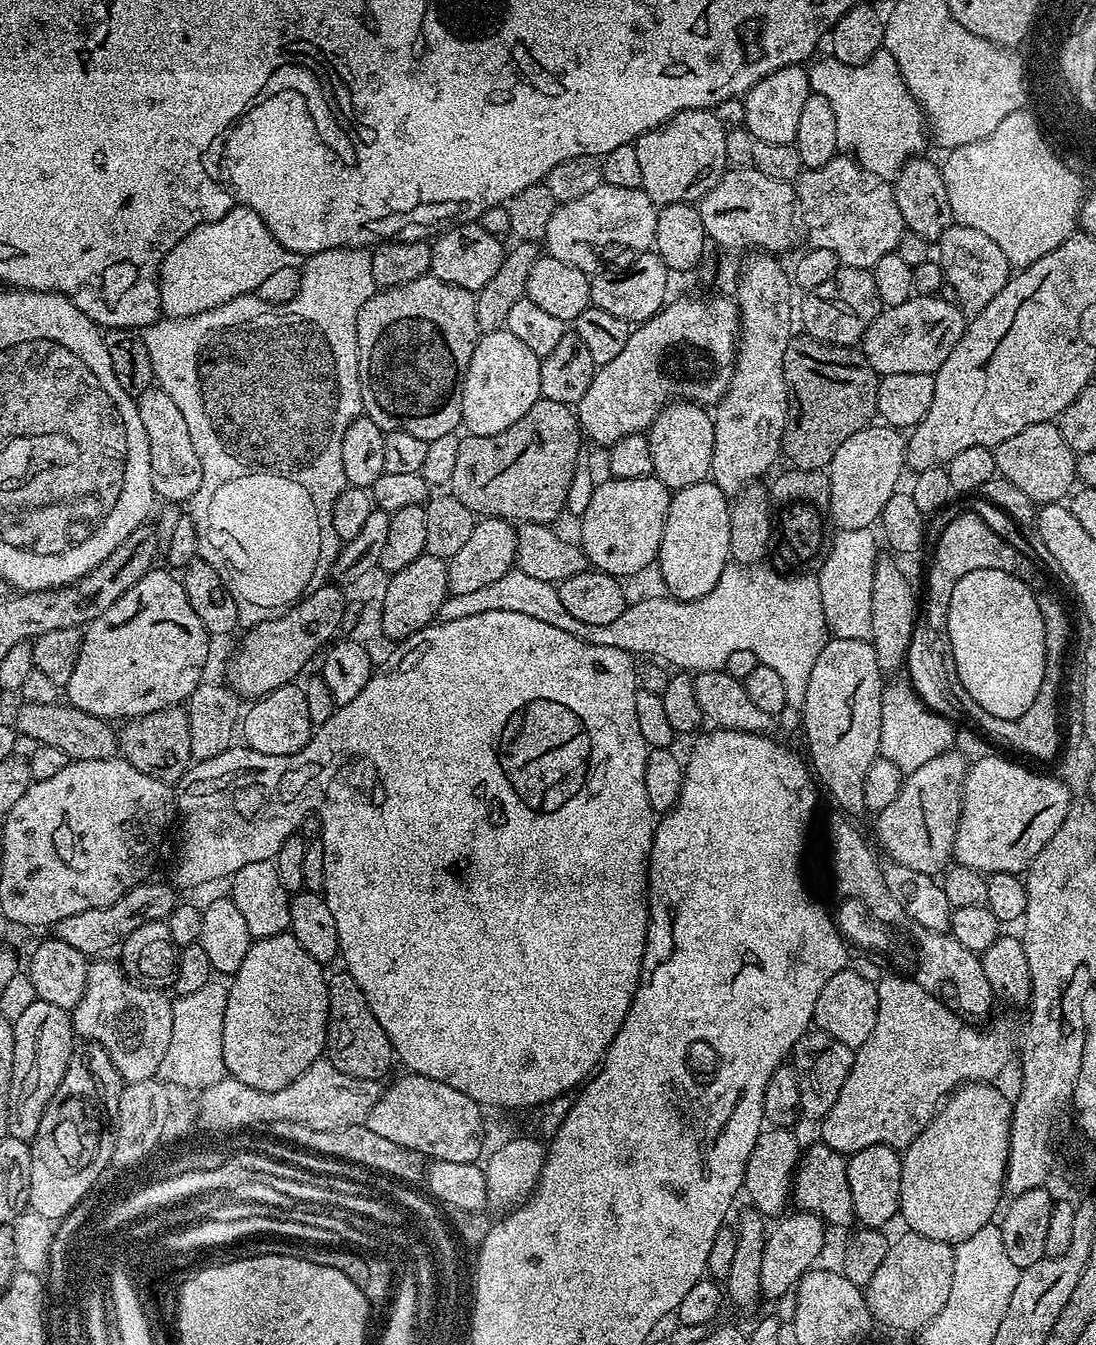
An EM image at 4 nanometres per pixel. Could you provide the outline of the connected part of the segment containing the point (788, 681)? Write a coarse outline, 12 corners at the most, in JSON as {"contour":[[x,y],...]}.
{"contour":[[730,562],[710,594],[590,626],[513,566],[439,619],[530,614],[587,644],[715,672],[751,650],[799,705],[830,633],[815,575]]}

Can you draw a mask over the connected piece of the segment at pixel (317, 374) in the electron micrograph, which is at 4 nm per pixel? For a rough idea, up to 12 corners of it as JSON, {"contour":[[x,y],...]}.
{"contour":[[364,248],[142,332],[244,626],[342,541]]}

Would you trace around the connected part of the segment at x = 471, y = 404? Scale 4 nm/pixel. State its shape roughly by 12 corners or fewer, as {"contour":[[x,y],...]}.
{"contour":[[485,332],[462,386],[462,428],[502,434],[540,394],[540,361]]}

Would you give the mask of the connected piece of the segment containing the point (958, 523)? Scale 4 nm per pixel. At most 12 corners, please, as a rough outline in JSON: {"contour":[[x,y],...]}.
{"contour":[[976,512],[940,532],[922,607],[948,632],[954,586],[974,570],[998,568],[1003,540]]}

